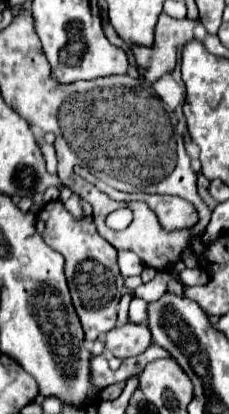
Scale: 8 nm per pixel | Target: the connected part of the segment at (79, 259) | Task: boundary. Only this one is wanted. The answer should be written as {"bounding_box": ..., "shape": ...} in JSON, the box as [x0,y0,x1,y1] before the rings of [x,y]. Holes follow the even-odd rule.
{"bounding_box":[38,202,124,342],"shape":[[[48,202],[40,214],[38,214],[38,232],[44,238],[44,242],[60,252],[66,260],[66,280],[72,296],[74,310],[80,318],[84,340],[94,342],[96,338],[110,332],[116,324],[116,306],[122,296],[124,278],[118,270],[116,262],[116,248],[112,248],[110,242],[106,242],[92,224],[76,224],[76,220],[66,212],[62,202]],[[40,216],[42,228],[40,228]]]}

